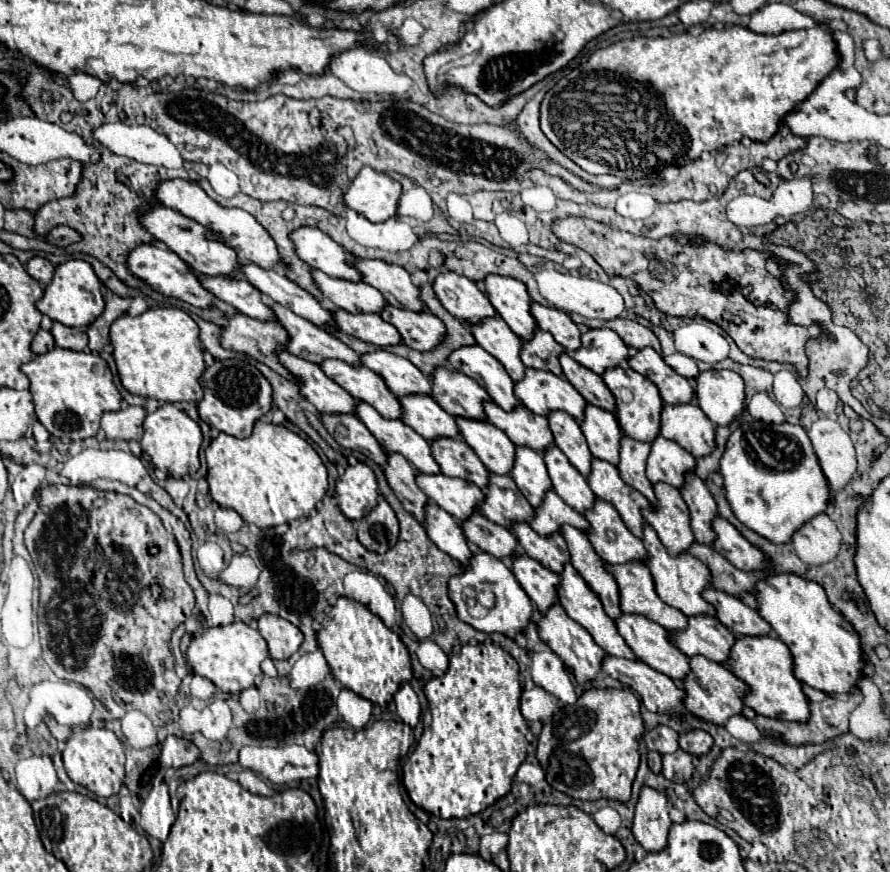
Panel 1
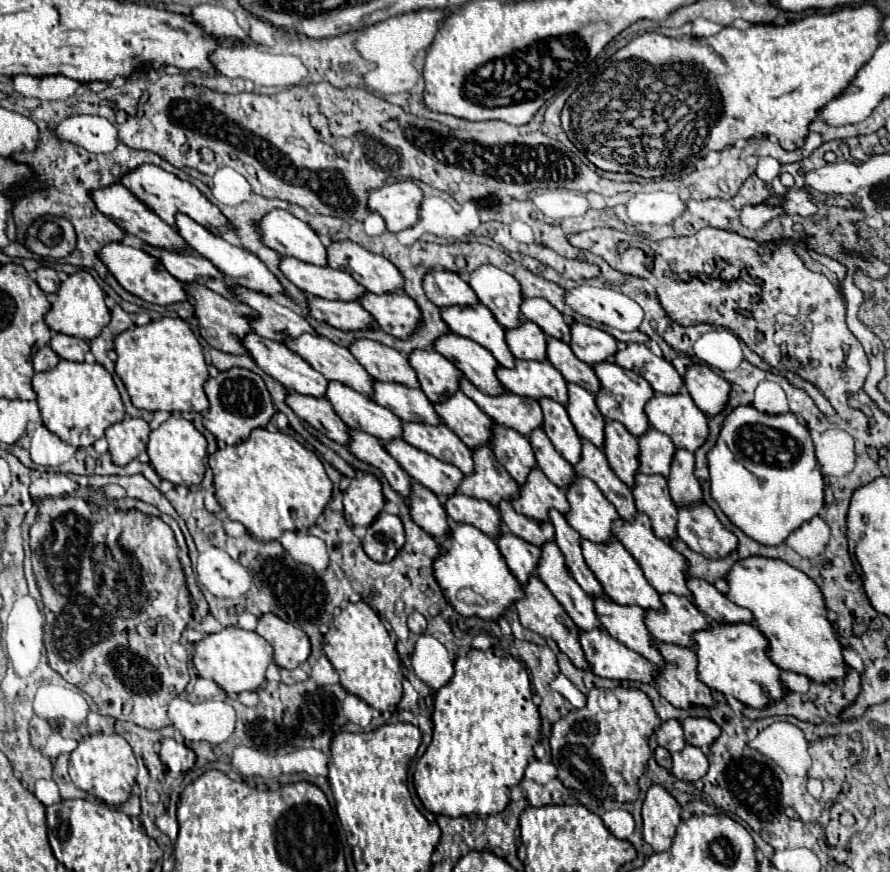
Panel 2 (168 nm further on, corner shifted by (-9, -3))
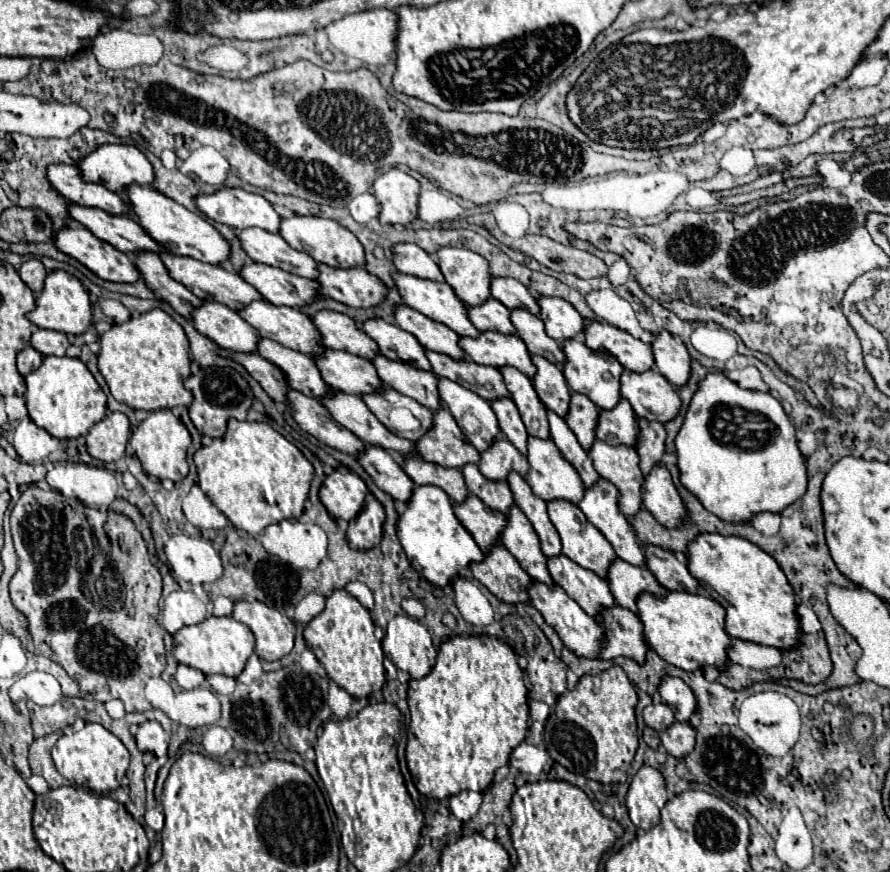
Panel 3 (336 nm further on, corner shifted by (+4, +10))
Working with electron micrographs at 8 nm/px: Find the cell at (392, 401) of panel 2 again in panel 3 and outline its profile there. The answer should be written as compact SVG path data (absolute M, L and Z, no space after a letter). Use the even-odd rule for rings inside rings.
M324 349L322 355L314 357L314 363L322 379L334 389L344 389L344 393L360 395L380 385L380 379L376 377L376 369L372 369L372 363L346 351Z

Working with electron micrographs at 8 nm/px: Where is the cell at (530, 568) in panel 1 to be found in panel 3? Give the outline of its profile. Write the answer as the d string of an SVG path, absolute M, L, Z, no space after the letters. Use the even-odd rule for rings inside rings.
M468 495L462 503L454 503L454 513L480 549L488 551L500 541L500 529L504 529L506 521L504 513L490 509L476 495Z

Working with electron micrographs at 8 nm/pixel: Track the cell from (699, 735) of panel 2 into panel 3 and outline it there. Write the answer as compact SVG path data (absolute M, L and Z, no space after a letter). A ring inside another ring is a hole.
M662 677L660 681L660 687L658 687L658 693L662 697L662 703L666 703L678 721L688 721L690 715L696 711L698 703L696 703L696 697L692 693L692 689L678 677Z

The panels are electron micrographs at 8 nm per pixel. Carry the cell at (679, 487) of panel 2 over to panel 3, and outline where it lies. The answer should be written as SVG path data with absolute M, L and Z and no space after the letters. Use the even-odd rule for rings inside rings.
M636 417L636 419L638 419L640 433L638 433L634 449L640 459L640 471L648 475L652 465L658 465L664 455L666 431L664 431L664 425L658 421L648 421L644 417Z

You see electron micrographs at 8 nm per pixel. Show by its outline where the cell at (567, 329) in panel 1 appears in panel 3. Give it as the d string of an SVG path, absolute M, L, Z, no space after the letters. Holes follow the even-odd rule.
M492 277L490 279L490 295L500 301L504 307L512 309L528 309L530 313L538 315L540 307L536 305L536 297L528 293L528 289L510 277Z

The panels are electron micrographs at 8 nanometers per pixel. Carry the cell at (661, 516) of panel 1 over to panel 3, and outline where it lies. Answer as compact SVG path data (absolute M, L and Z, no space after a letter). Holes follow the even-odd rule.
M596 439L588 449L588 457L592 459L592 465L598 475L618 487L620 511L624 515L638 513L638 509L642 507L640 485L644 483L644 475L640 473L636 451L628 445L610 445L606 441Z

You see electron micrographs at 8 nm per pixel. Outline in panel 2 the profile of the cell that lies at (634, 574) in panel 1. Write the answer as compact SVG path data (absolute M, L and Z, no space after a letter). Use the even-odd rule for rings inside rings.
M581 540L581 546L583 546L583 556L585 556L587 566L591 568L595 578L603 584L605 592L611 596L613 602L623 604L623 606L641 606L645 610L657 610L657 612L665 610L657 590L647 582L647 578L643 576L641 566L621 546L621 542L611 540L609 544L595 544L595 542L589 542L589 540Z

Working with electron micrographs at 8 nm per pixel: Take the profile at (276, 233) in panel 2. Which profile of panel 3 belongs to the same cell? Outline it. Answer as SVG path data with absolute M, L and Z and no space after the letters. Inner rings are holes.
M222 187L216 193L202 193L194 199L196 207L210 219L232 229L260 227L270 233L278 233L280 217L272 205L254 193L240 187Z

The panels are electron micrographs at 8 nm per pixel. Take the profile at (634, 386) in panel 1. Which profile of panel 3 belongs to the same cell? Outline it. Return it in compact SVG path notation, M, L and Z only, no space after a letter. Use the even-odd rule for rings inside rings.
M578 339L562 341L562 351L566 355L562 373L564 373L568 387L576 393L586 395L600 409L612 409L612 405L616 405L616 401L620 399L620 373L624 371L624 367L612 355L596 353Z

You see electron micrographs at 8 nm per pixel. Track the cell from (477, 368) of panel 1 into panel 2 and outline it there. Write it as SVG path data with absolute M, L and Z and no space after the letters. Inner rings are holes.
M447 334L435 342L435 350L453 362L469 382L473 382L481 392L489 396L499 396L505 392L501 380L497 378L499 362L477 342L461 338L459 334Z

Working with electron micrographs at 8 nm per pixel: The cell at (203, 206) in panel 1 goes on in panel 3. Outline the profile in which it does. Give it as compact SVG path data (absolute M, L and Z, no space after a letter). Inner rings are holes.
M116 143L100 145L92 153L88 153L86 157L82 157L76 163L76 167L80 169L80 177L84 181L102 183L106 189L110 189L110 191L114 191L118 195L120 195L120 189L124 189L124 185L130 185L132 181L140 183L140 185L150 185L154 181L154 171L152 171L150 161L134 145L122 145L122 143L118 143L118 145Z

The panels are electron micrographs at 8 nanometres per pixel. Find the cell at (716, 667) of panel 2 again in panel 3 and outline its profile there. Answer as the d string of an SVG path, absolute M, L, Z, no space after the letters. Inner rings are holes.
M668 591L668 595L660 599L652 593L640 593L636 599L636 607L638 607L636 615L644 625L644 639L648 647L654 649L666 663L672 663L686 671L698 671L706 665L718 669L720 665L724 665L724 661L728 661L726 649L730 645L730 637L728 633L724 633L724 609L712 597L704 597L700 593L688 593L688 591Z

